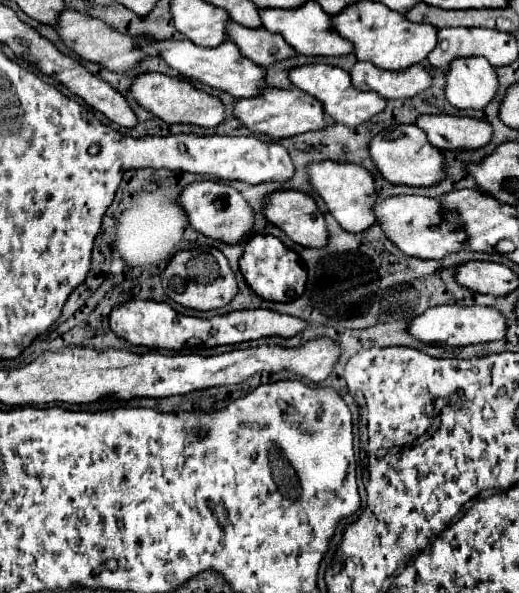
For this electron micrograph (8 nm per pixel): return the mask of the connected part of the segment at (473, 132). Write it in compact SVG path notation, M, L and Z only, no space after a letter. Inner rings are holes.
M421 115L415 125L425 131L437 149L475 149L491 139L491 125L481 119L457 115Z

